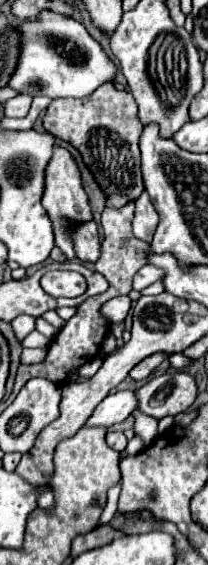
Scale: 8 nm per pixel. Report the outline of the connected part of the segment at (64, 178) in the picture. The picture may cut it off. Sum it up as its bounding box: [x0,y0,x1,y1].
[42,146,92,260]

